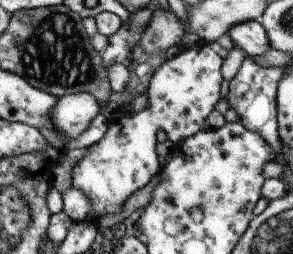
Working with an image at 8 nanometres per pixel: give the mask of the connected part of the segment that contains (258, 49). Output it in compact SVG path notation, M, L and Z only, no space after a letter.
M250 20L238 26L232 26L227 32L228 36L245 54L259 56L272 49L268 42L268 34L259 21Z

